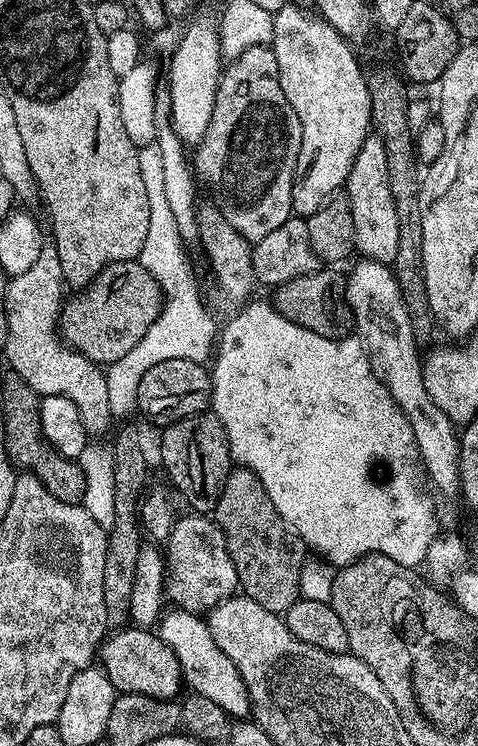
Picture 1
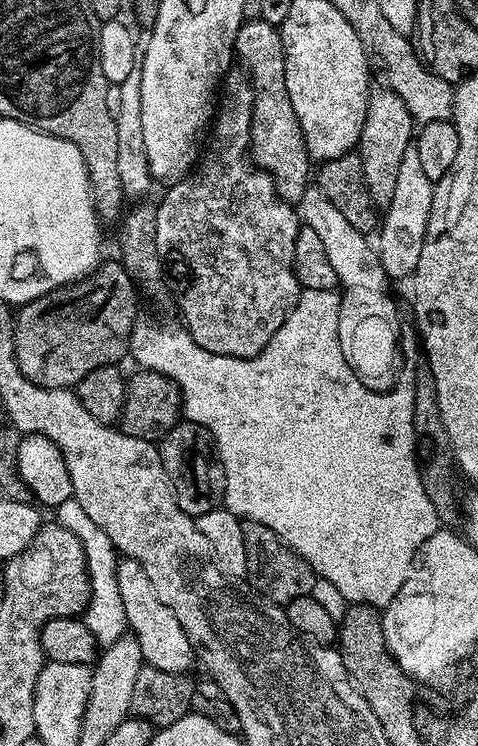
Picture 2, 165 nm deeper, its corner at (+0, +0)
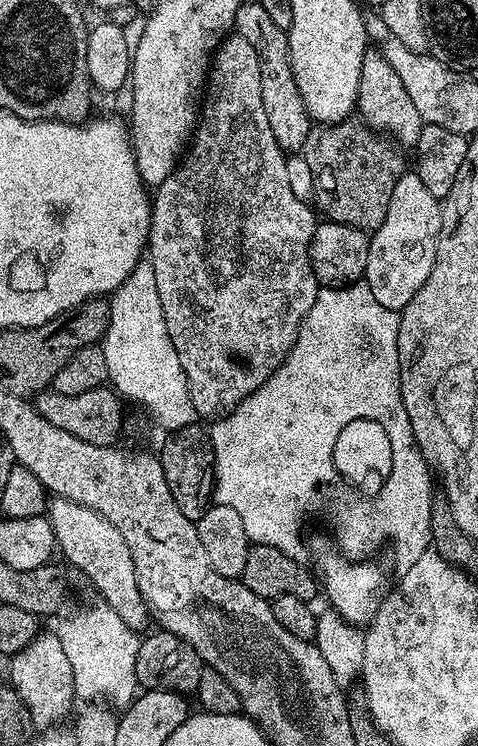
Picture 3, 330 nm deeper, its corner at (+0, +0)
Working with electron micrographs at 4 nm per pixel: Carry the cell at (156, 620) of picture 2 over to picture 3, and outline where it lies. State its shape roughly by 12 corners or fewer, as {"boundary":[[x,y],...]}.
{"boundary":[[63,498],[46,515],[64,555],[126,626],[150,613],[130,546],[102,514]]}

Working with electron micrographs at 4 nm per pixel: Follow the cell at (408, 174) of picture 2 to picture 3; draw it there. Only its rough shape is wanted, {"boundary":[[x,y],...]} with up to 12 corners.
{"boundary":[[414,170],[369,237],[364,282],[403,311],[430,276],[439,197]]}

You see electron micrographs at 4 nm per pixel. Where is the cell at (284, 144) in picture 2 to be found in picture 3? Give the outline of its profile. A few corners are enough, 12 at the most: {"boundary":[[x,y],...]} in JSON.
{"boundary":[[258,2],[234,28],[258,50],[262,106],[286,154],[314,124],[298,94],[287,31]]}

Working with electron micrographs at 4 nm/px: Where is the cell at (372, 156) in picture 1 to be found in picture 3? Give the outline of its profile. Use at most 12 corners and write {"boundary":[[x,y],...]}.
{"boundary":[[379,50],[362,58],[356,112],[408,150],[425,125]]}

